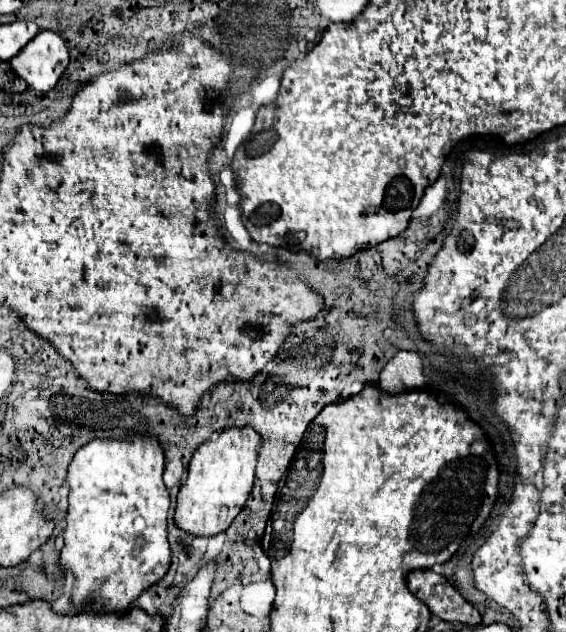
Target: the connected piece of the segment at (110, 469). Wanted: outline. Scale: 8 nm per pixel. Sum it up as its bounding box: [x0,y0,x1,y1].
[60,437,170,613]

